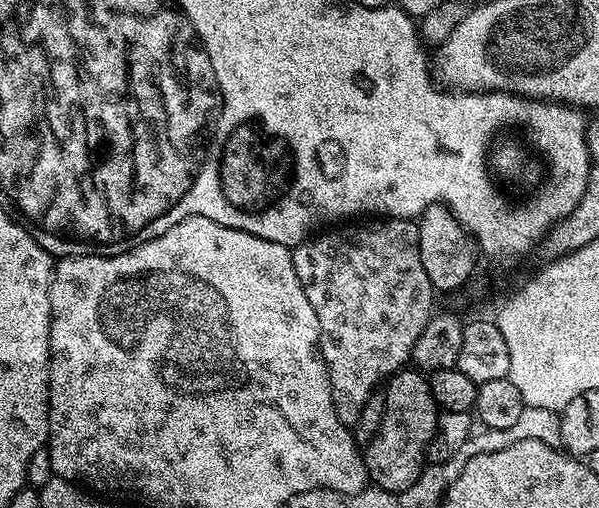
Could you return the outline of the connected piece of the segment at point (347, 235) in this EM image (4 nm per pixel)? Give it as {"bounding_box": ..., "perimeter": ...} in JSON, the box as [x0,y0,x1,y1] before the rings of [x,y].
{"bounding_box":[293,218,436,426],"perimeter":[[[378,218],[359,224],[362,224],[359,228],[338,226],[335,232],[311,235],[293,249],[296,278],[300,278],[300,286],[304,286],[304,294],[308,294],[312,310],[316,310],[322,331],[320,351],[328,370],[334,409],[338,421],[347,426],[358,421],[364,402],[368,402],[373,392],[379,391],[394,373],[403,371],[411,363],[416,338],[424,334],[424,326],[428,326],[436,311],[436,290],[420,258],[418,224],[413,219],[393,218]]]}

